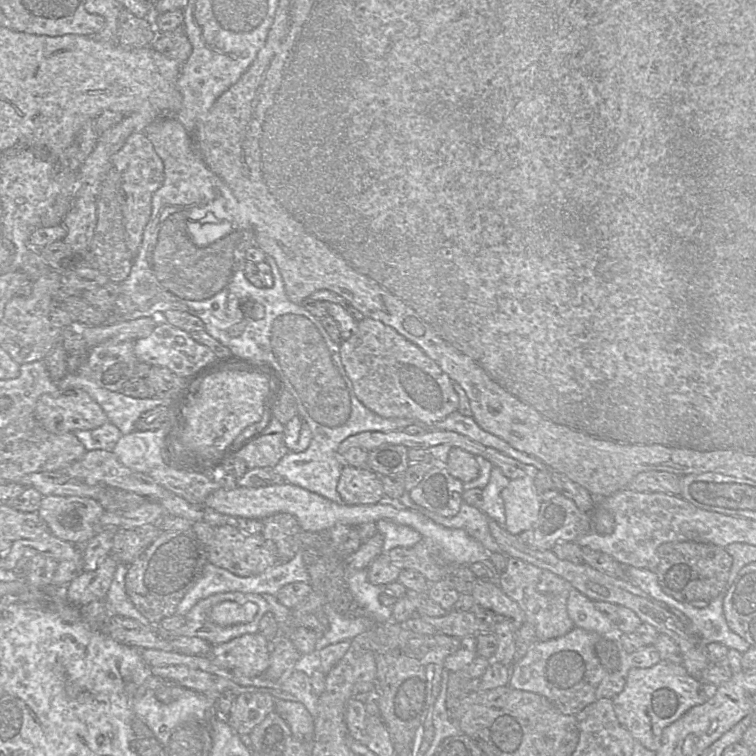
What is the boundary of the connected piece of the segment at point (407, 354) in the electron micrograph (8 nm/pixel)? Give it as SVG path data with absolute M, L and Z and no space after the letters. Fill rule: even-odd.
M365 317L359 321L357 333L340 344L340 356L357 398L383 418L409 418L431 426L458 410L459 397L450 377L417 345L379 320Z

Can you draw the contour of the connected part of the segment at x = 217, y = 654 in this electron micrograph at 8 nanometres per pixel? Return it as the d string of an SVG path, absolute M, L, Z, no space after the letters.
M258 632L244 634L231 641L212 645L209 652L212 662L222 668L228 669L235 674L244 676L258 676L264 673L269 665L271 644Z

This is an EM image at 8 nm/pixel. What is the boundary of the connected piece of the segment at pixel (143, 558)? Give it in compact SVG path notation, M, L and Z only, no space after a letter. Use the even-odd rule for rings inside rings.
M194 531L162 532L130 565L126 574L126 592L141 614L151 624L176 613L176 608L186 592L201 577L204 566L209 562L206 546Z

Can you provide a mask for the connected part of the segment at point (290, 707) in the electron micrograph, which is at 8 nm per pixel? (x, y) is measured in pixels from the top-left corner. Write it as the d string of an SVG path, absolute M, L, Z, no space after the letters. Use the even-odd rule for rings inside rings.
M275 699L274 711L286 721L292 736L301 742L313 743L314 719L302 703Z

